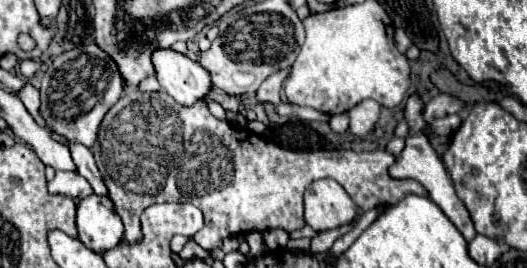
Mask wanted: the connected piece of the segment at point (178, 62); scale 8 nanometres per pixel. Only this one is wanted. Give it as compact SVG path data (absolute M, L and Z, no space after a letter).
M156 48L152 64L162 90L182 106L192 106L212 88L210 74L198 62L172 48Z

